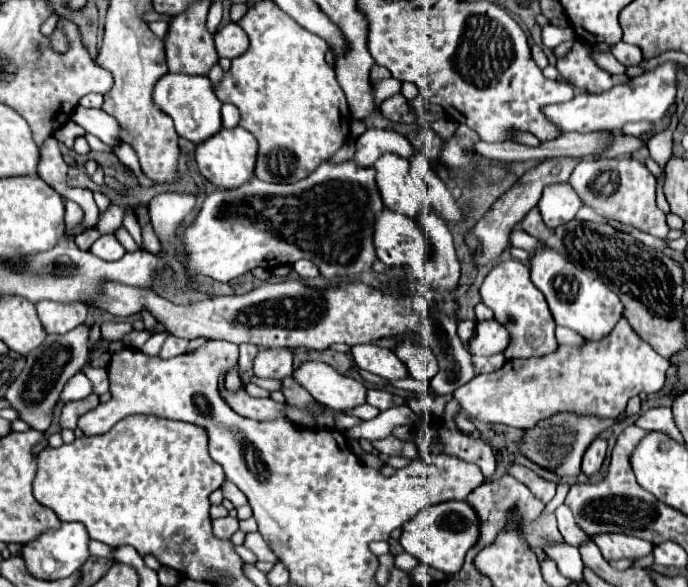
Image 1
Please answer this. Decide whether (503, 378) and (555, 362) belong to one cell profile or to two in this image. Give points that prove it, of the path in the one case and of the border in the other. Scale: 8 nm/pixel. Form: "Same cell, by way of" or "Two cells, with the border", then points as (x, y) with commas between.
Same cell, by way of (529, 372)

